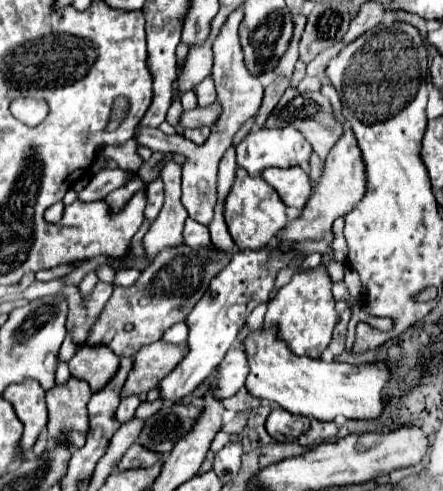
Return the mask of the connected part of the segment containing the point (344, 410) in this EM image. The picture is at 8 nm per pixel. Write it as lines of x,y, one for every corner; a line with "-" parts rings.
277,327
249,333
243,341
243,349
249,359
245,387
257,399
275,401
295,415
307,415
319,421
333,421
337,415
347,419
375,419
383,411
383,389
391,377
387,369
297,357
287,343
277,337

